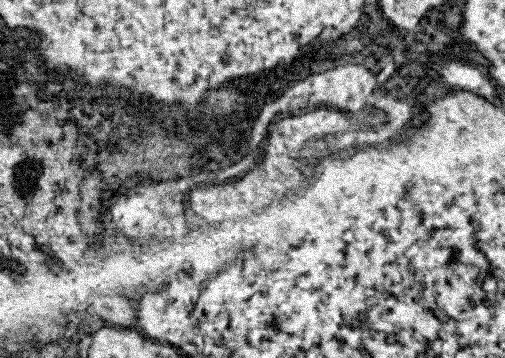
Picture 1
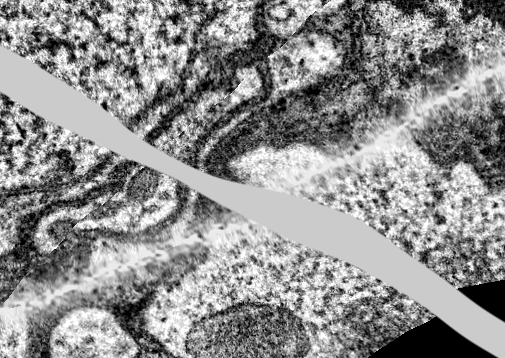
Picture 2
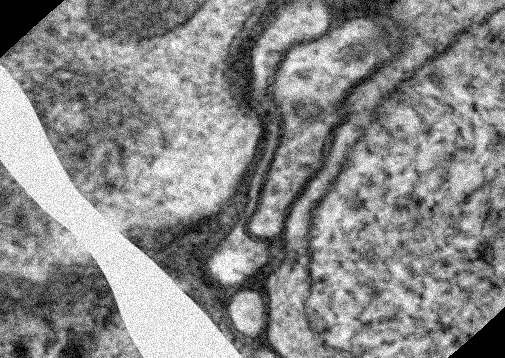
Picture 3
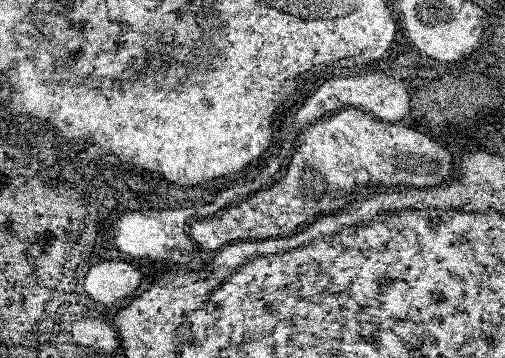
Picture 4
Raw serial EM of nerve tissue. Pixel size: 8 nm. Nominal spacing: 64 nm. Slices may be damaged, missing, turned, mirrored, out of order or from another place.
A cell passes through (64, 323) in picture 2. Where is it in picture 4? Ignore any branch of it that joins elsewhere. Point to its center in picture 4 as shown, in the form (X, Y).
(446, 26)

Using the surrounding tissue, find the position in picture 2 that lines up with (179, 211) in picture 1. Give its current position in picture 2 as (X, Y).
(275, 65)

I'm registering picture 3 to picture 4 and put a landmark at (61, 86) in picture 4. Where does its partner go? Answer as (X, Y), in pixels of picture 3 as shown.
(40, 250)

